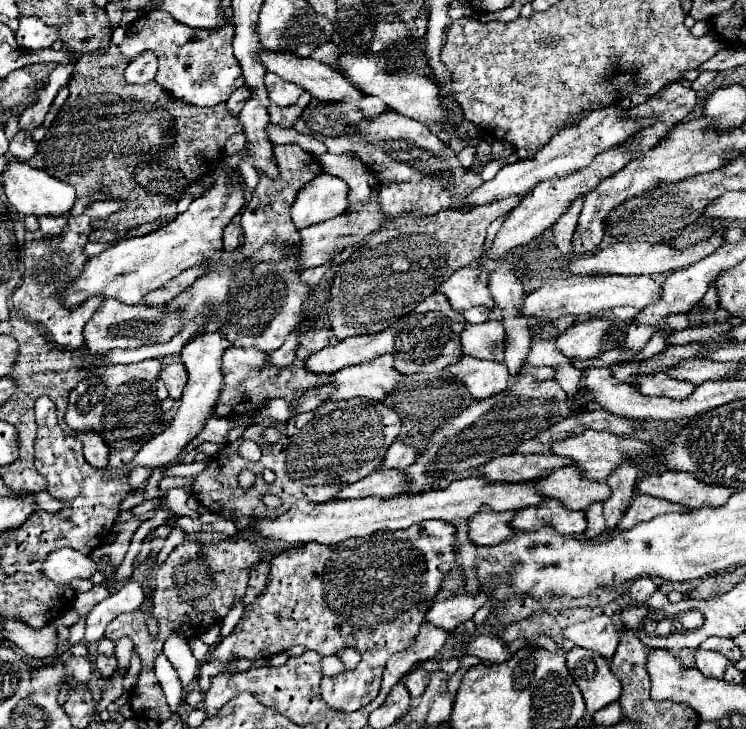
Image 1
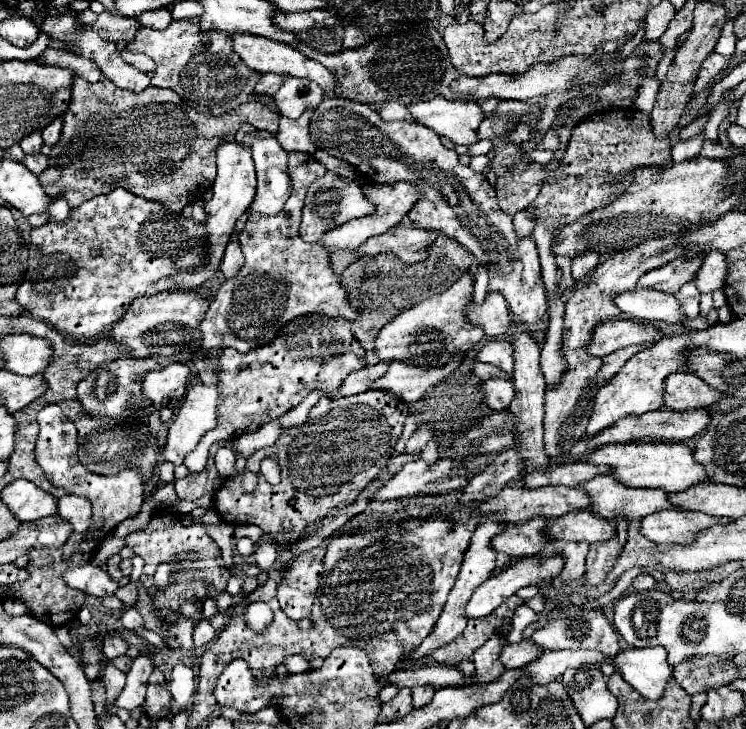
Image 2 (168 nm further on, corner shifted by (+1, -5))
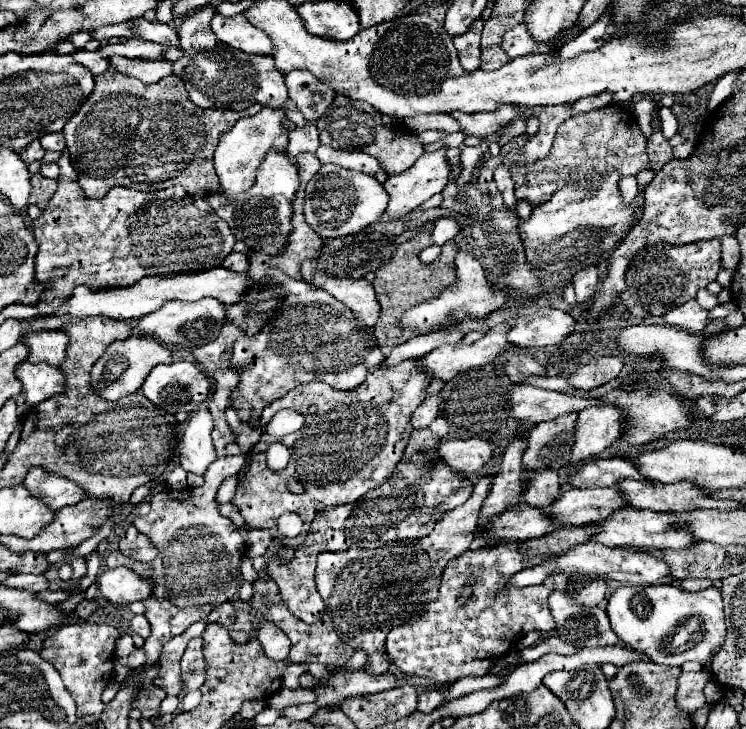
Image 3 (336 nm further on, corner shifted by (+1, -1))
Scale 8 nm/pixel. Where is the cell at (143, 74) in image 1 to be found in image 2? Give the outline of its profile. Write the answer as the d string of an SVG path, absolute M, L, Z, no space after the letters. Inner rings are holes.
M73 12L61 14L61 16L49 16L49 18L45 18L45 20L43 20L43 32L47 32L53 40L63 40L63 42L67 42L69 46L77 46L77 48L81 50L79 54L85 56L85 58L89 58L89 60L93 60L93 62L101 68L103 76L109 78L109 80L111 80L115 86L119 86L119 88L127 88L127 90L133 90L133 92L141 92L141 90L145 90L145 88L151 84L151 82L149 82L149 76L147 76L145 72L137 70L135 66L127 64L127 62L121 58L121 54L117 52L115 44L105 42L105 40L97 34L97 30L81 26L81 24L77 22L77 18L73 16Z

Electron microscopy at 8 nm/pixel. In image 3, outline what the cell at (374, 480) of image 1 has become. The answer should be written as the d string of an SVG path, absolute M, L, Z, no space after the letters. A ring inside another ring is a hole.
M481 438L469 440L443 440L437 448L437 454L443 456L443 462L459 472L461 476L475 474L493 454L493 444Z

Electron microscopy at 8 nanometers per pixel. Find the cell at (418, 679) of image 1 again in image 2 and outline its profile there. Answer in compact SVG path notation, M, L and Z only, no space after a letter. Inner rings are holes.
M433 686L413 688L413 706L415 706L415 708L427 706L427 704L433 700L433 694L435 694L435 688L433 688Z

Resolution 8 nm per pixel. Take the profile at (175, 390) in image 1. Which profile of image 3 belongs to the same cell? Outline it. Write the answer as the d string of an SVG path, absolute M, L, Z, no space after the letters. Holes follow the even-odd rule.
M173 362L173 364L159 364L151 370L151 374L145 378L143 394L161 410L175 414L175 412L191 412L197 408L211 390L211 380L193 364L193 362Z

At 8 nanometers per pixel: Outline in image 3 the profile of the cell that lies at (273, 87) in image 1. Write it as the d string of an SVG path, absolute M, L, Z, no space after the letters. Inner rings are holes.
M291 70L289 74L285 74L285 84L289 90L289 98L297 104L305 120L315 122L317 118L321 118L335 98L335 92L329 86L321 84L311 72Z

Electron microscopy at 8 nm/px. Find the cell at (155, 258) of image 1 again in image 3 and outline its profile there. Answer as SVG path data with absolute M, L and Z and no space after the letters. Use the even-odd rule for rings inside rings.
M263 108L251 118L241 118L231 130L221 134L215 148L215 170L221 182L221 194L227 200L235 200L241 192L247 192L255 184L255 170L261 164L261 154L269 148L285 150L285 128L281 128L281 118L285 112L275 112L273 108Z

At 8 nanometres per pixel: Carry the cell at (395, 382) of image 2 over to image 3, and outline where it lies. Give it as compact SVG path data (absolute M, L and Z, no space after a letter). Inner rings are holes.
M499 324L491 328L483 338L473 344L463 344L461 340L455 344L445 344L417 358L417 368L431 376L431 380L449 382L459 372L467 372L471 368L481 368L493 362L505 348L511 348L505 334L509 324Z

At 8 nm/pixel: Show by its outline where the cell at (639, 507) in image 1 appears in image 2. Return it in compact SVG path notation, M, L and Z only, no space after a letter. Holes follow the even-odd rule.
M661 510L641 520L641 534L657 544L691 544L697 532L709 530L715 524L729 524L729 518L715 518L693 510Z

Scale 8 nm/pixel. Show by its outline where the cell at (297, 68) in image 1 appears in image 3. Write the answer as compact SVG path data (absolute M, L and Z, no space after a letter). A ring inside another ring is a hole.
M217 14L211 20L211 28L213 28L215 36L219 38L219 42L223 42L231 48L239 48L245 54L271 56L273 54L271 38L263 30L255 28L253 24L249 24L243 18L245 16L241 16L241 14L231 16L231 18L225 18L225 16Z

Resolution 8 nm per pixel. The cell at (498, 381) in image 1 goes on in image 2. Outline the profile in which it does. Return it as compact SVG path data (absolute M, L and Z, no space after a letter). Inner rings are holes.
M499 378L485 380L485 394L487 394L487 404L493 410L507 410L513 400L513 384L509 380L499 380Z

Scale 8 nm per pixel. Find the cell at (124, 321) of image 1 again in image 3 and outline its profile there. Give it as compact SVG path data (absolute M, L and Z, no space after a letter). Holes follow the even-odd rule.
M203 298L199 302L173 300L173 302L165 302L159 310L137 318L133 322L133 334L155 338L159 344L181 346L181 348L193 350L197 346L213 342L219 336L219 332L223 328L223 314L225 314L223 304L213 298Z

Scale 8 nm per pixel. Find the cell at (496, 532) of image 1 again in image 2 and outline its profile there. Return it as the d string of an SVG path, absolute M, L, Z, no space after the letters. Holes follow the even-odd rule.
M533 518L525 524L507 524L505 532L493 538L493 548L511 558L535 556L545 542L549 542L549 536L545 536L545 524L549 524L545 518Z

